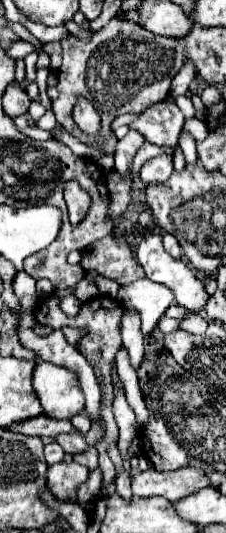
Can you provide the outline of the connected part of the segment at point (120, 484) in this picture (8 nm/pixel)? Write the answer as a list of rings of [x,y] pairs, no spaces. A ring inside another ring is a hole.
[[[122,470],[122,472],[116,476],[116,488],[118,488],[118,494],[120,494],[122,498],[126,498],[126,502],[130,502],[132,490],[130,490],[130,476],[126,474],[126,470]]]

